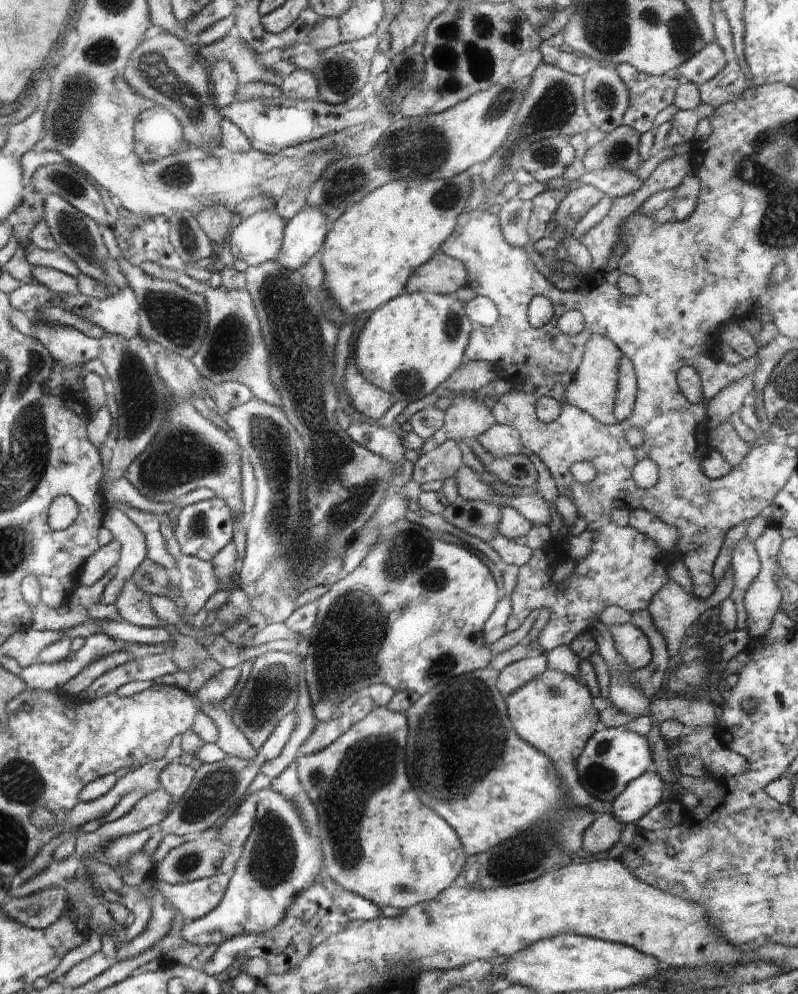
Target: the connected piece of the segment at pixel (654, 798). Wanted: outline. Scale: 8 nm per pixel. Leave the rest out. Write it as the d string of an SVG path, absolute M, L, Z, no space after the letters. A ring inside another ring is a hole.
M647 774L636 778L612 804L611 814L625 826L636 824L644 812L650 812L658 804L662 792L662 780L658 774Z

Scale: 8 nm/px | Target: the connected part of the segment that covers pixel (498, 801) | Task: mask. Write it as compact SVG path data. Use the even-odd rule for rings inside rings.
M545 653L540 656L530 654L500 672L491 667L477 669L442 682L427 694L420 695L419 701L406 710L407 718L412 718L412 738L407 738L407 778L412 778L415 794L424 798L424 802L428 802L428 806L454 828L456 835L460 834L460 843L464 842L469 858L540 826L552 826L556 830L556 836L551 840L558 842L566 854L579 857L582 853L583 834L595 820L595 815L571 803L561 782L559 768L542 750L517 736L507 714L506 698L547 669Z

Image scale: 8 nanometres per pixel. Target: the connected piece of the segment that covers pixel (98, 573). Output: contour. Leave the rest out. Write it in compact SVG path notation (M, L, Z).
M113 539L103 546L99 553L92 557L83 568L80 585L94 586L100 582L106 574L117 569L120 556L122 554L122 542Z

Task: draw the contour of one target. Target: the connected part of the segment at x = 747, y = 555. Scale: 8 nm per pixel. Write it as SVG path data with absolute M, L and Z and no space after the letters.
M745 538L734 548L731 554L731 568L734 570L734 590L732 590L729 598L737 613L735 628L745 630L745 606L743 599L761 568L754 543L748 542Z

